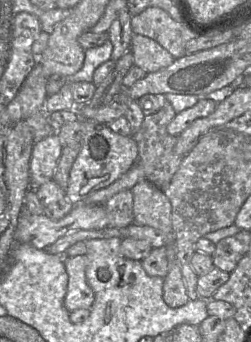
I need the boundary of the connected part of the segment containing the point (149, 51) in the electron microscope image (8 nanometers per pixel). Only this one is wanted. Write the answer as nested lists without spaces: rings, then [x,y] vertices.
[[[132,34],[130,52],[134,58],[134,65],[152,73],[170,66],[175,58],[155,40]]]

